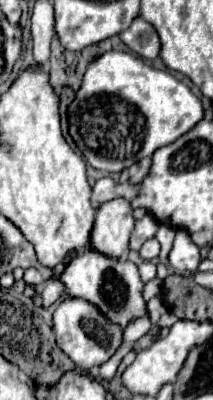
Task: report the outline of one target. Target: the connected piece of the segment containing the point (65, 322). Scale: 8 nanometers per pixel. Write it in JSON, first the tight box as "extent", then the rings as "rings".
{"extent":[54,298,122,372],"rings":[[[66,298],[54,312],[54,334],[60,350],[82,370],[92,372],[102,362],[106,362],[122,340],[122,330],[110,324],[92,304],[80,298]]]}

